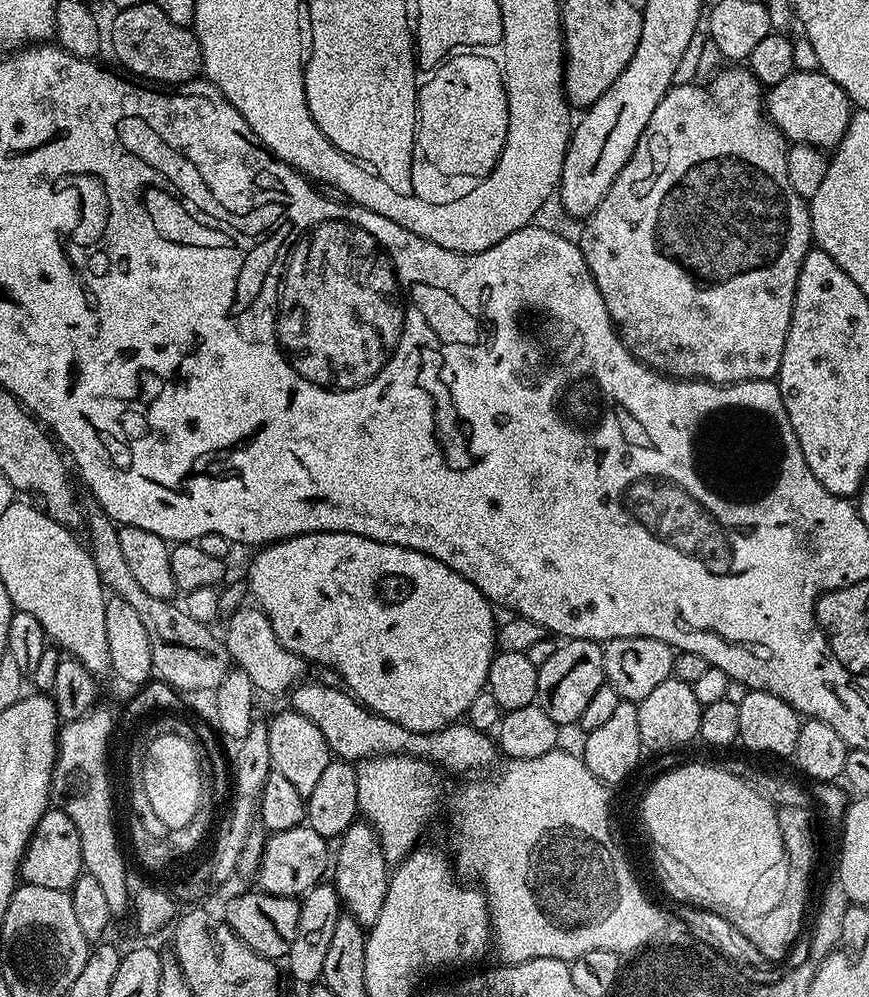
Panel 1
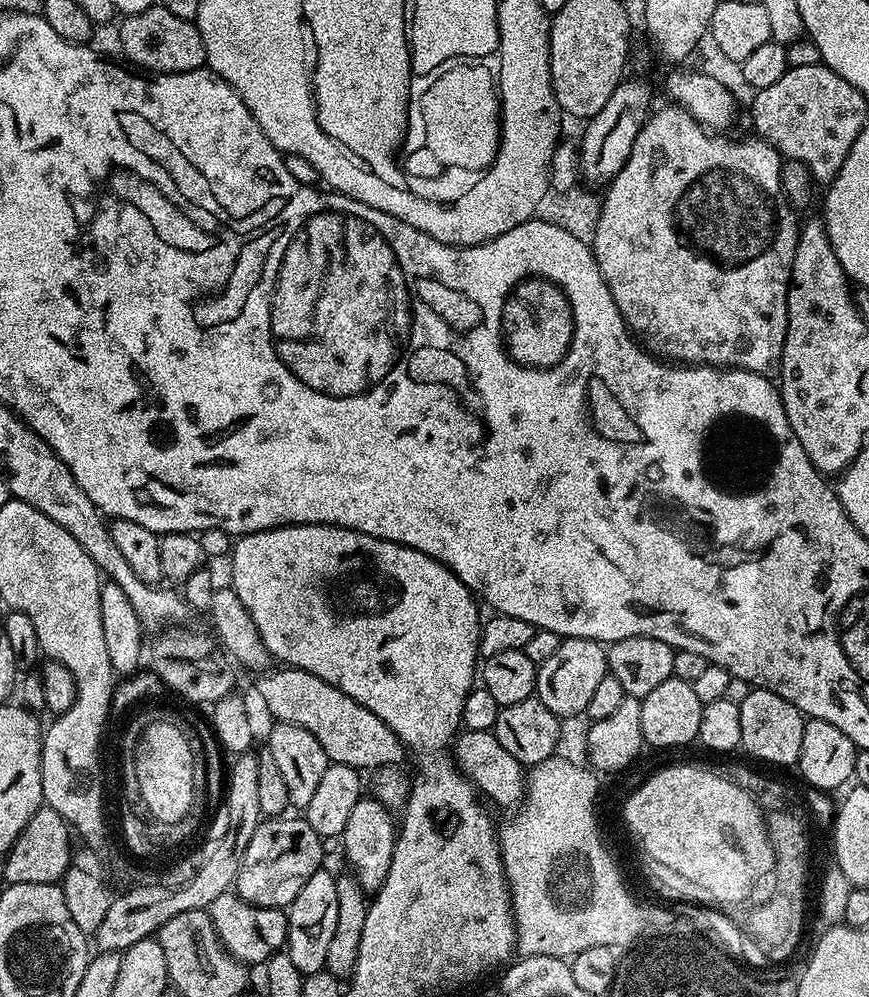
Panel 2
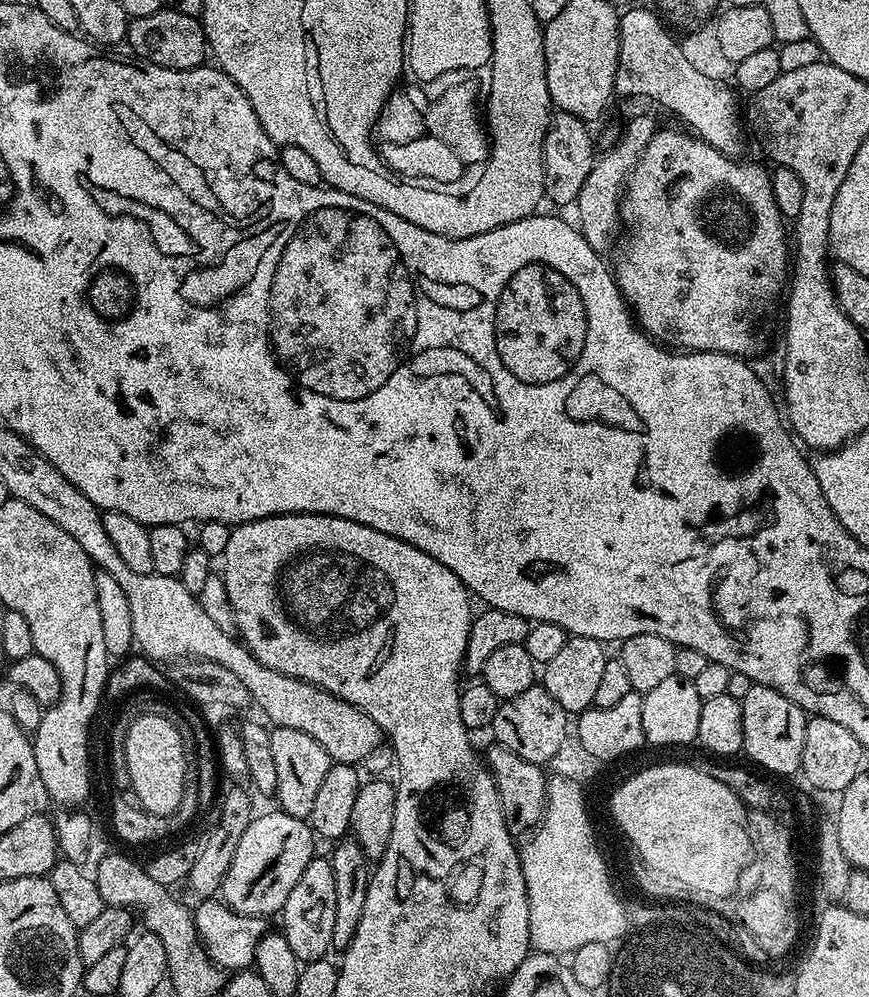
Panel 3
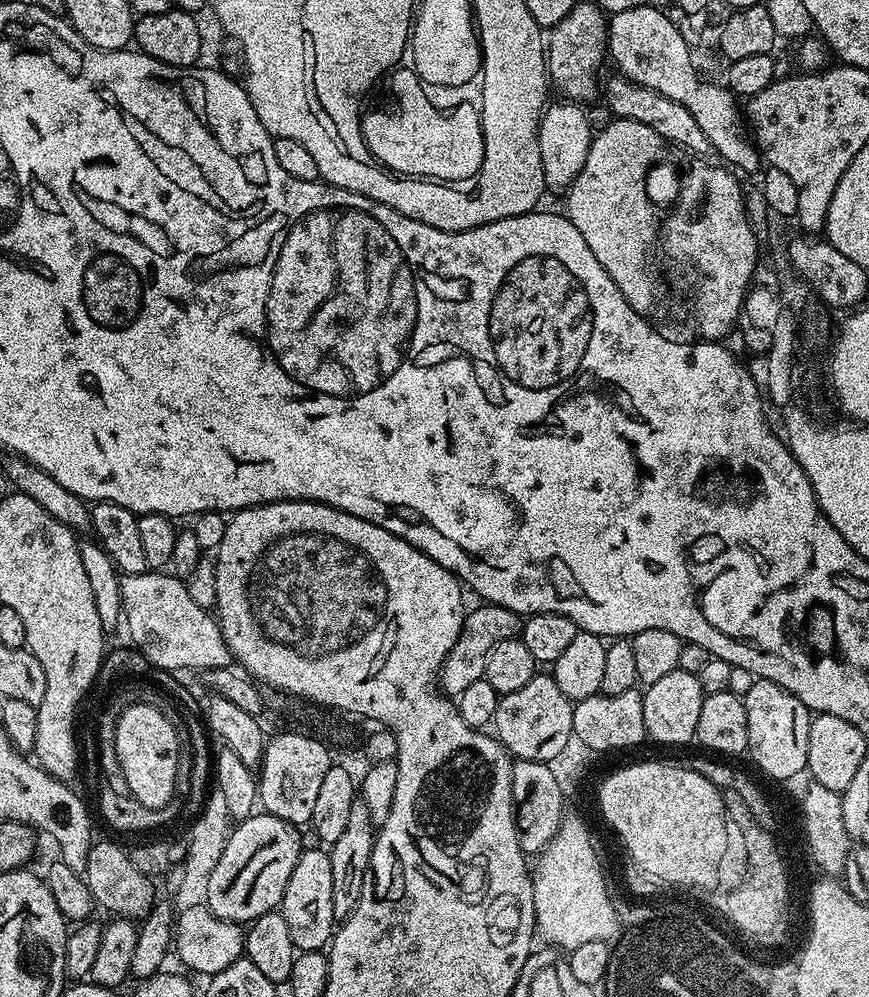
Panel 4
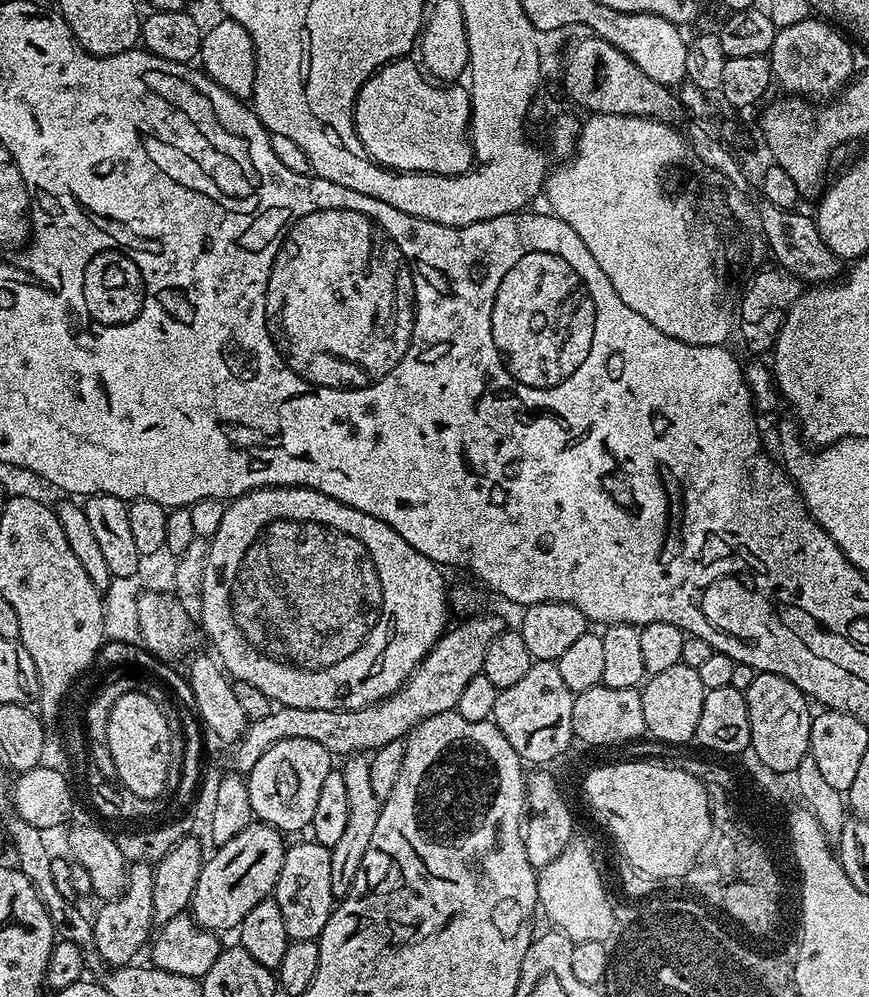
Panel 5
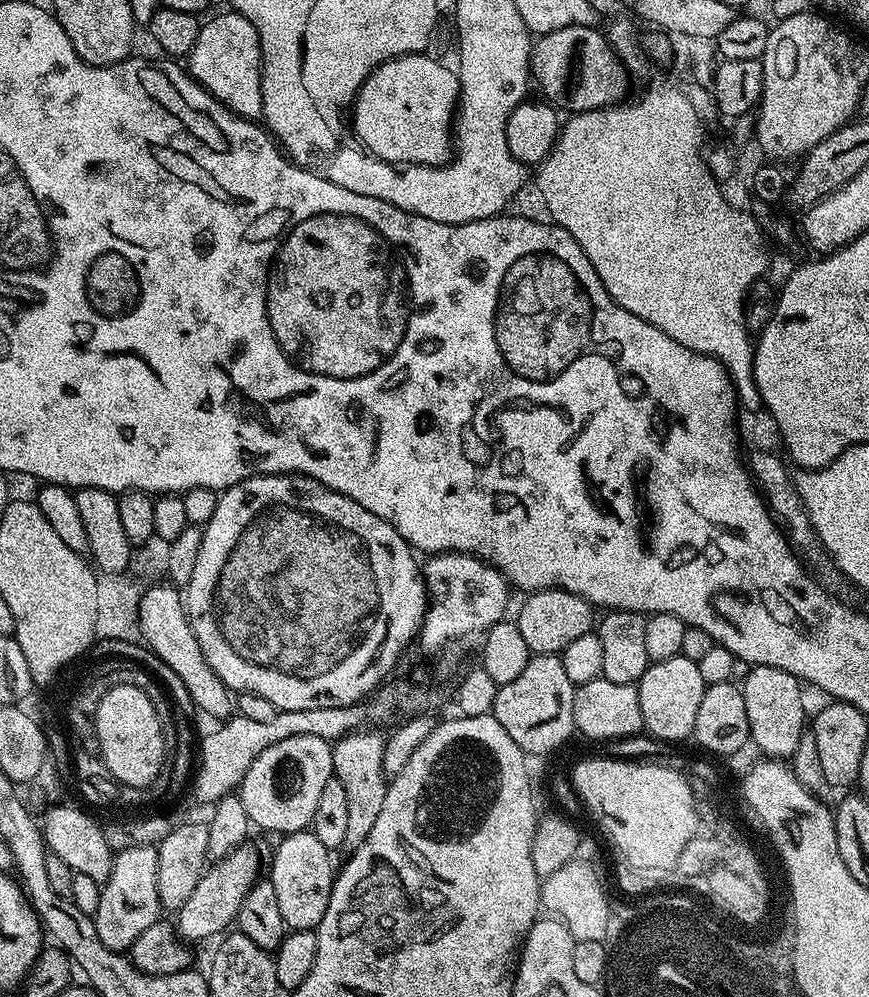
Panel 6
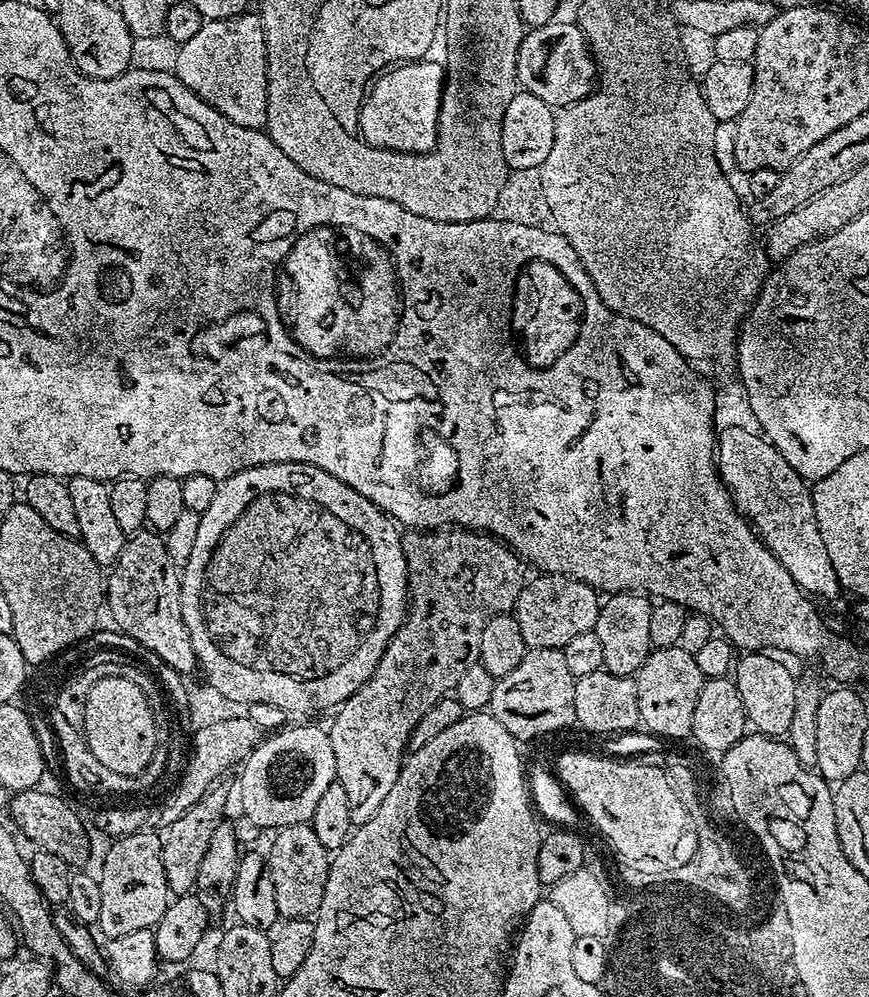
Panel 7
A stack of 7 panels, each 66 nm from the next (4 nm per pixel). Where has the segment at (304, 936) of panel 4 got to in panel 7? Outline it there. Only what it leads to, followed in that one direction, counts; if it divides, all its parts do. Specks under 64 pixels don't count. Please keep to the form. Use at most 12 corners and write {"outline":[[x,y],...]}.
{"outline":[[311,823],[275,833],[268,869],[284,920],[315,917],[330,853]]}

